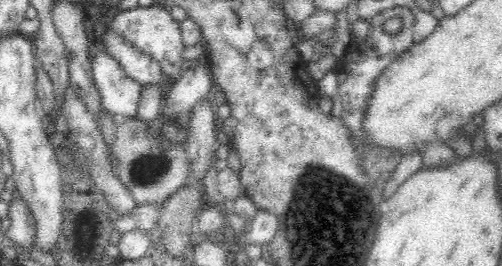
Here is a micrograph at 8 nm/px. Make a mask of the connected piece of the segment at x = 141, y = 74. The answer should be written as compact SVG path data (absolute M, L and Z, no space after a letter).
M102 35L99 41L101 51L117 58L121 67L127 72L127 76L139 82L142 86L151 87L156 85L160 87L160 109L167 109L169 103L169 91L173 89L176 80L175 76L161 71L161 64L152 57L145 55L127 45L120 37L116 35Z

